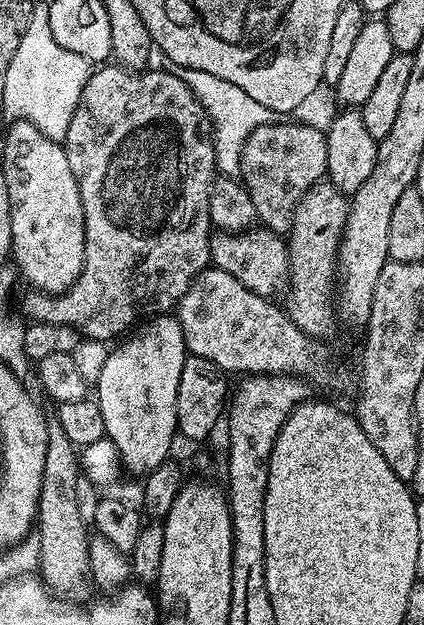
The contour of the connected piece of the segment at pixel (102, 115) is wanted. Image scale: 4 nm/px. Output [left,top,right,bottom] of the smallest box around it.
[22,63,215,342]

